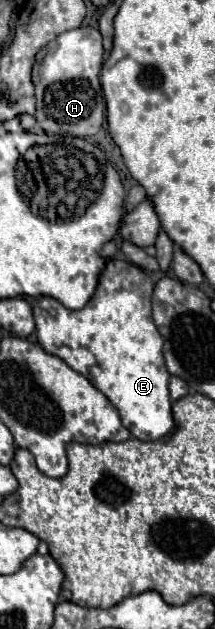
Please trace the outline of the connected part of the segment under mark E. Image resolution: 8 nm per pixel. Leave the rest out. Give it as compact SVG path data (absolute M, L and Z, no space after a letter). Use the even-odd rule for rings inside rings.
M112 258L100 274L94 296L82 310L66 310L54 298L42 298L32 306L40 346L86 376L112 402L122 424L138 440L158 440L174 430L168 394L170 374L162 356L164 338L152 322L152 288L146 270Z

